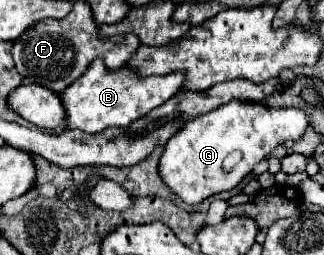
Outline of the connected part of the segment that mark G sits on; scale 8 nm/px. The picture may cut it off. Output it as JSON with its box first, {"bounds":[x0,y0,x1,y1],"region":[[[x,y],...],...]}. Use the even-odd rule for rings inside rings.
{"bounds":[158,100,308,204],"region":[[[232,100],[216,110],[186,122],[172,134],[164,146],[158,162],[162,182],[178,194],[186,204],[200,204],[202,200],[236,188],[246,178],[254,164],[264,160],[278,144],[298,140],[308,128],[302,110],[296,108],[266,108],[256,102]]]}

